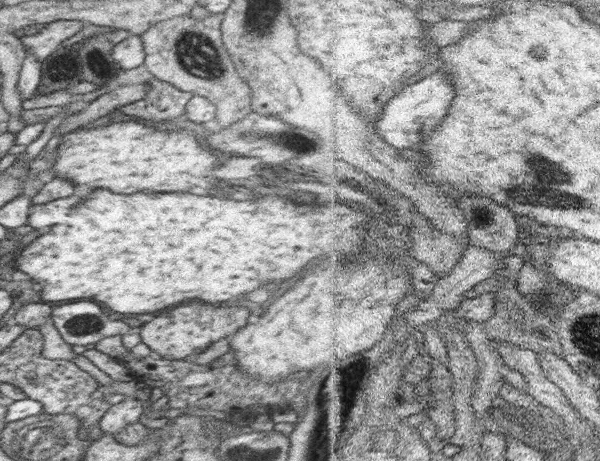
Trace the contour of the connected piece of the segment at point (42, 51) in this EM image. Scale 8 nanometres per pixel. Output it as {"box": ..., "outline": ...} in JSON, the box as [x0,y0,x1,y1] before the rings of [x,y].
{"box":[22,21,84,63],"outline":[[[56,21],[44,25],[44,28],[36,35],[24,36],[22,45],[34,53],[41,63],[58,48],[58,44],[76,35],[84,27],[80,21]]]}

